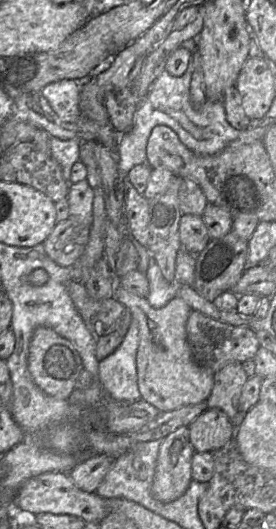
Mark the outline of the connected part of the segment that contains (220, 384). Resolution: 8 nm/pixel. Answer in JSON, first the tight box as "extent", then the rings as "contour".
{"extent":[206,362,248,422],"contour":[[[234,362],[214,373],[214,384],[206,400],[208,408],[225,412],[230,422],[238,413],[239,399],[248,376],[241,363]]]}

